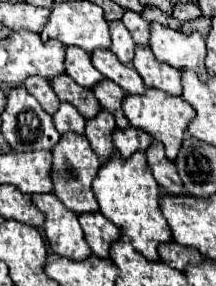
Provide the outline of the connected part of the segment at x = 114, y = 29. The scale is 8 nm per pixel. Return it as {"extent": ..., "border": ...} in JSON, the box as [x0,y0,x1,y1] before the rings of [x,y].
{"extent":[109,22,135,64],"border":[[[113,22],[113,24],[109,24],[109,28],[111,28],[111,40],[113,40],[111,52],[115,52],[115,56],[123,64],[129,64],[133,60],[133,50],[135,50],[135,42],[133,42],[129,30],[121,22]]]}

